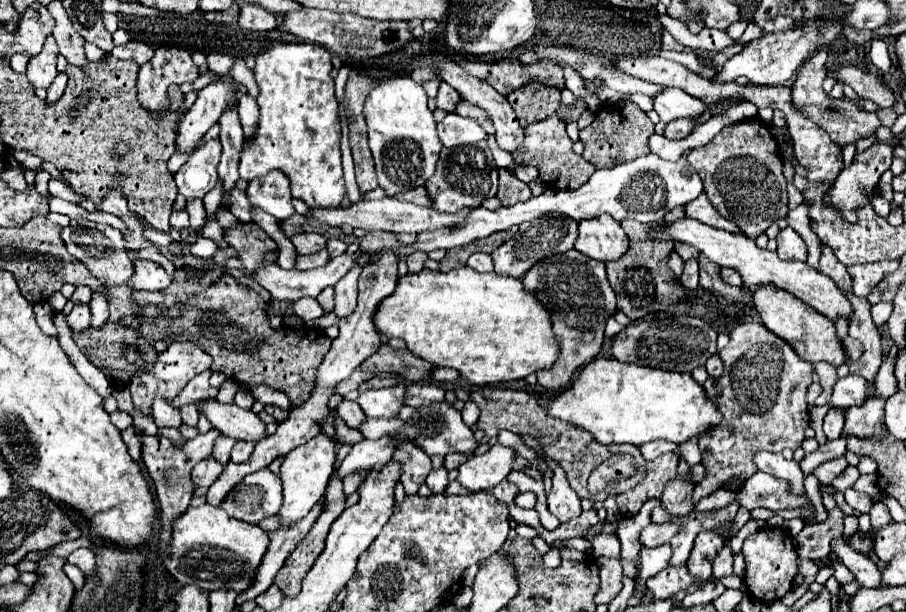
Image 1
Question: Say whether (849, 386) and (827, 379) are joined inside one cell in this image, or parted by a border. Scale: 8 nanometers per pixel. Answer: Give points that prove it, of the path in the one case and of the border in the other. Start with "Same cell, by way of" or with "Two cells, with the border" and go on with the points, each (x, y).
Two cells, with the border (814, 406), (822, 407), (824, 405), (830, 404), (831, 398), (833, 397), (833, 386), (835, 385), (836, 379), (839, 378)

